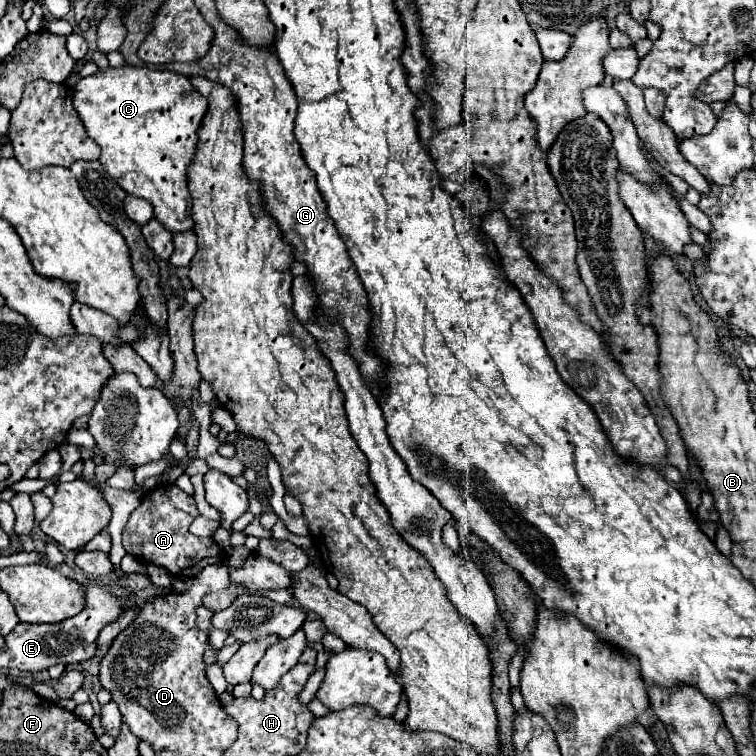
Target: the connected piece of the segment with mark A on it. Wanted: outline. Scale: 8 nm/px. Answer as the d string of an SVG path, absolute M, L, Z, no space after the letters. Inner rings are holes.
M159 485L145 493L141 505L131 513L123 529L123 547L129 555L141 557L147 563L165 567L173 577L197 577L207 565L227 565L221 557L221 547L213 539L201 539L189 533L189 525L199 515L195 499L181 491L177 485ZM131 535L137 535L141 545L131 545Z

